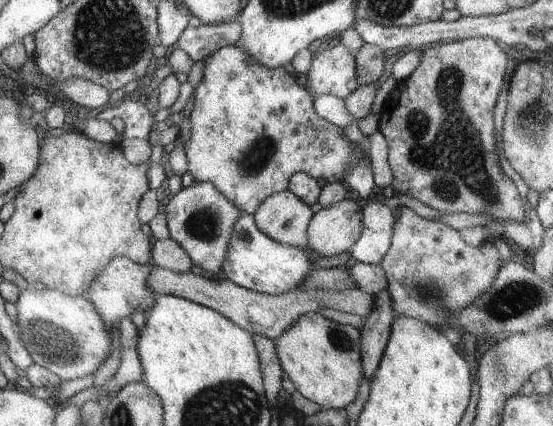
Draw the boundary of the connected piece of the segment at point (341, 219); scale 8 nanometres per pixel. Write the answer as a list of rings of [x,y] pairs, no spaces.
[[[349,195],[335,205],[319,209],[307,227],[307,245],[319,257],[347,253],[361,237],[361,207]]]

